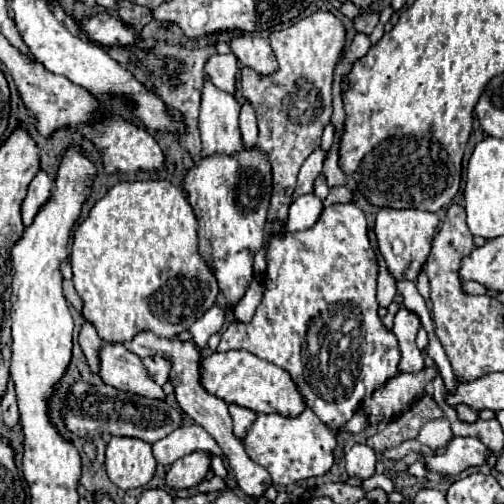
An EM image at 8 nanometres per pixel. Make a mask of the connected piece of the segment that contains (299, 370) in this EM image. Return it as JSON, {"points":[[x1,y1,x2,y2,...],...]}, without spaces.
{"points":[[333,204,323,210,313,228,303,232,287,232,283,238,273,236,267,250,265,294,249,324,231,322,221,334,219,352,247,350,255,356,287,370,311,408,329,428,341,428,357,412,361,400,377,386,397,376,401,350,391,330,377,316,377,260,367,242,365,214,353,204]]}

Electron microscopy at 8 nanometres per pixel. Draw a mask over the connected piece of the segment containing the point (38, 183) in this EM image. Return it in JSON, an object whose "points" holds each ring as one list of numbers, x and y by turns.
{"points":[[41,170,29,184,27,196,21,204,21,214,23,214,23,224,29,226,35,218,35,214,39,212,39,208,49,200,53,190,53,181,45,170]]}

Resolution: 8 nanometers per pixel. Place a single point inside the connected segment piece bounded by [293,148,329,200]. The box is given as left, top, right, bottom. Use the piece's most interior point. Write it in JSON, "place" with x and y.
{"place":[313,165]}

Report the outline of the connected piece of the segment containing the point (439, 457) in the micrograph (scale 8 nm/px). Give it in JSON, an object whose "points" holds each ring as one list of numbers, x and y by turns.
{"points":[[453,438,447,448,435,454,425,454,425,468,441,476,457,476,469,466,483,466,489,448,477,438]]}

